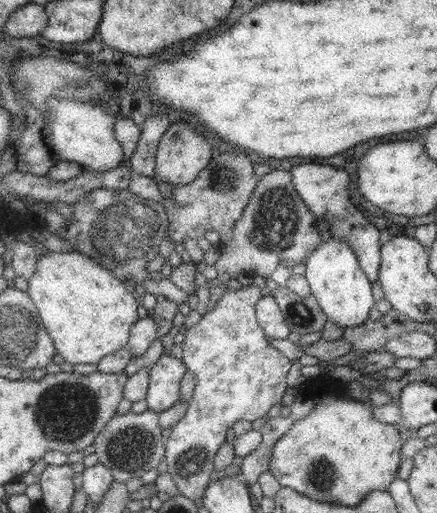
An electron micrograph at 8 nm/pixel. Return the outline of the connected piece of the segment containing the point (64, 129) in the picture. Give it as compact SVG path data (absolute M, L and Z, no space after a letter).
M52 96L46 101L44 118L52 136L52 148L62 161L75 163L85 171L106 172L122 166L125 159L120 142L116 140L114 126L116 116L108 116L99 108L99 104L60 99Z

